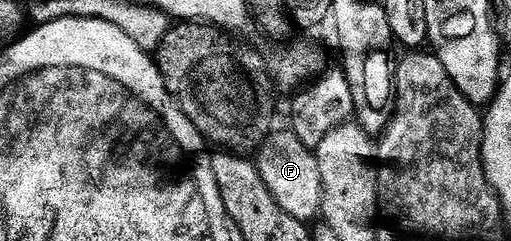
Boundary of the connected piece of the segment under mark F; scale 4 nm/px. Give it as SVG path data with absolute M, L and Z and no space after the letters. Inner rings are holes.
M290 128L271 131L257 149L254 163L276 203L286 214L303 223L309 223L321 209L323 183L317 155L308 149Z

